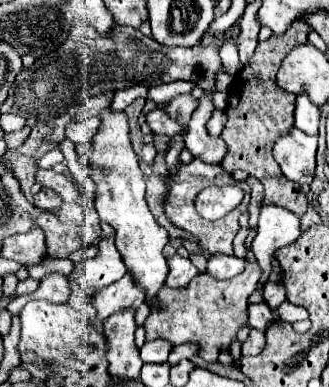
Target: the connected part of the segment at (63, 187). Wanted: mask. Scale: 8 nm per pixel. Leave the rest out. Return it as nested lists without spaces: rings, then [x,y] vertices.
[[[37,169],[35,181],[41,183],[43,187],[57,191],[65,203],[79,203],[81,201],[81,195],[75,191],[75,185],[61,173],[55,173],[51,169]]]

